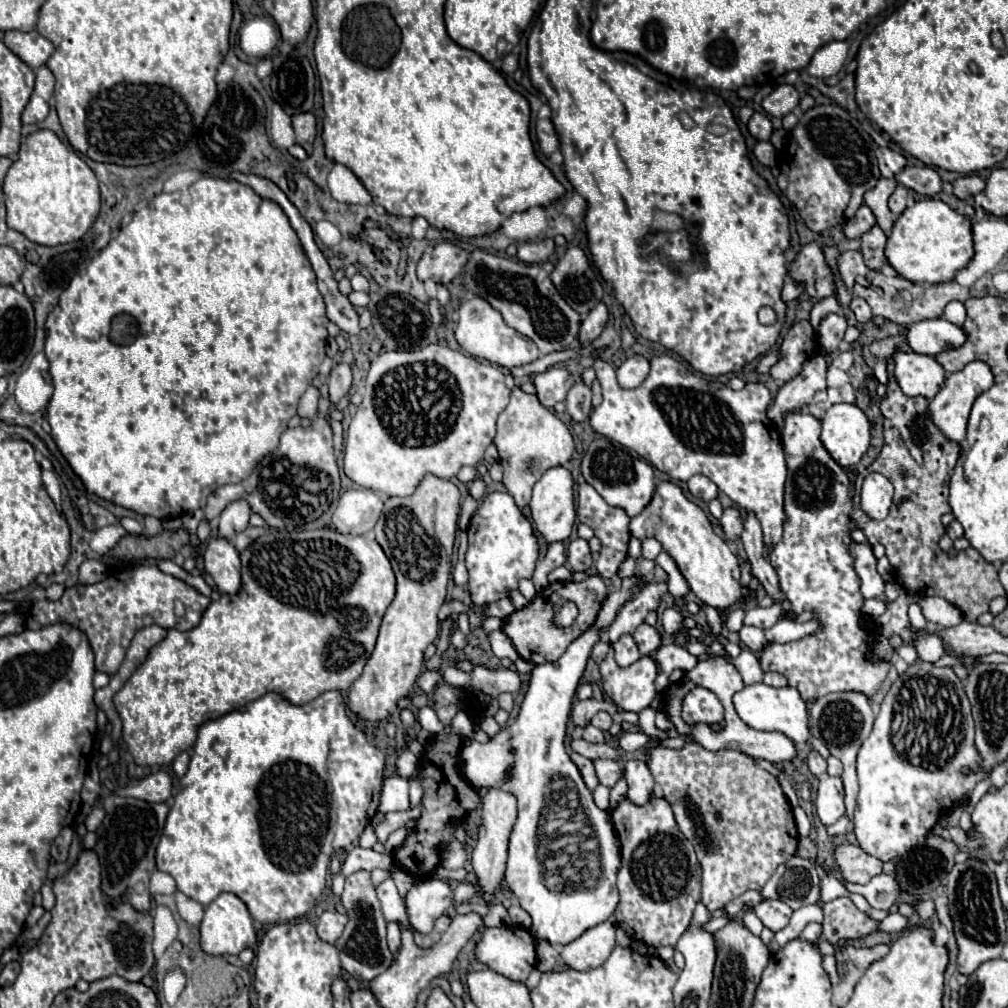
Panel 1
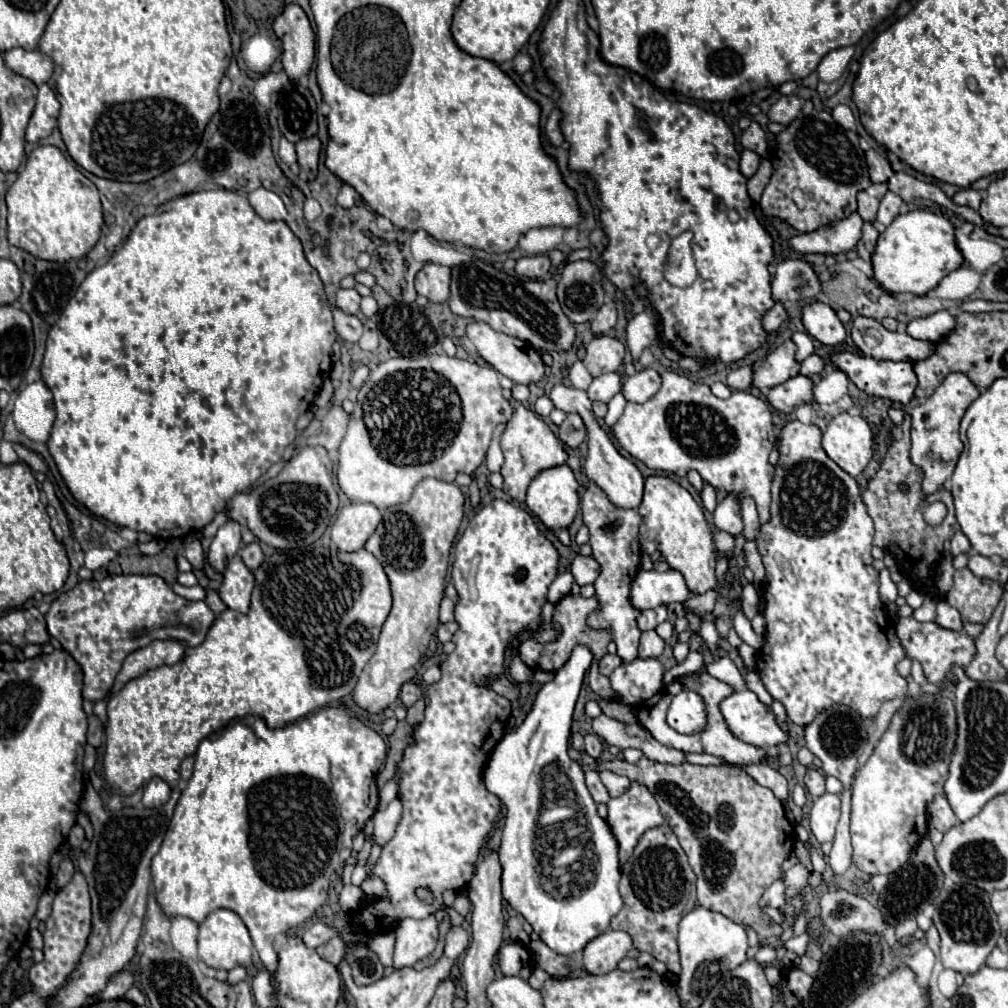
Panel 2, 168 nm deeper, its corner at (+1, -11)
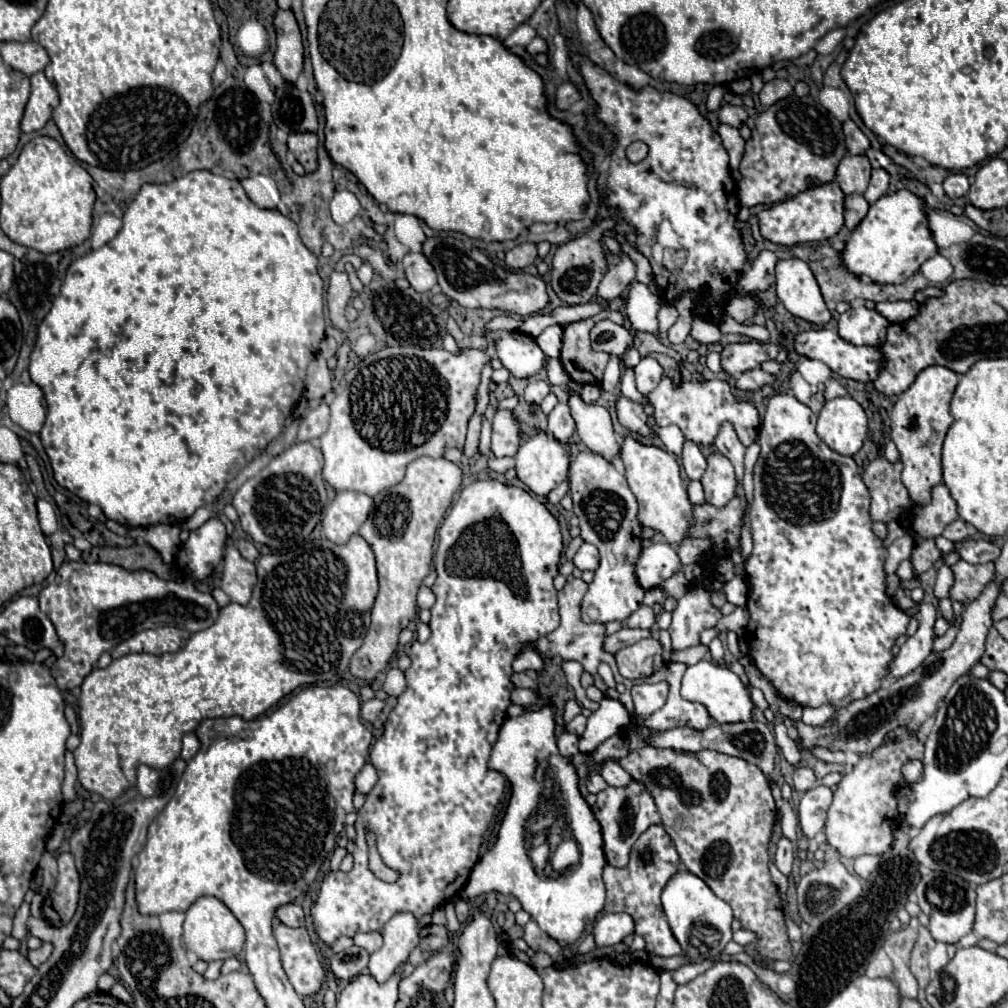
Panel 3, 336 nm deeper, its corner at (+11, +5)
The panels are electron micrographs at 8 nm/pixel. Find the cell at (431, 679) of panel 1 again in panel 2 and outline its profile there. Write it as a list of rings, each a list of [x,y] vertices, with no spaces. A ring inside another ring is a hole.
[[[407,682],[407,684],[403,684],[403,686],[401,686],[399,698],[401,698],[403,706],[405,706],[405,708],[409,708],[409,706],[413,706],[413,704],[423,696],[423,694],[425,694],[425,692],[423,692],[423,686],[421,686],[421,684]]]

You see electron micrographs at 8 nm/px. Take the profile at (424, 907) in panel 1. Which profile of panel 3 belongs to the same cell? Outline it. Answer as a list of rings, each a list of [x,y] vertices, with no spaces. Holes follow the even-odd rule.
[[[397,912],[383,928],[383,946],[371,954],[369,972],[377,982],[385,982],[419,944],[419,922],[411,912]]]

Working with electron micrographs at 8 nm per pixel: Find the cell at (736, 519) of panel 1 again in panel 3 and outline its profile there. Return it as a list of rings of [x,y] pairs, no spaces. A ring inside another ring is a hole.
[[[713,452],[707,458],[707,472],[701,478],[703,490],[705,490],[705,500],[717,508],[723,508],[729,504],[729,500],[735,496],[735,472],[729,460],[721,456],[719,452]]]

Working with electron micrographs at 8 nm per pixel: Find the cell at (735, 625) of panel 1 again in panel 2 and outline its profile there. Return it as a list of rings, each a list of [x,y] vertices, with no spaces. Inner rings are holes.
[[[747,584],[743,588],[743,614],[751,620],[759,610],[757,610],[757,602],[759,602],[759,594],[755,590],[753,584]]]

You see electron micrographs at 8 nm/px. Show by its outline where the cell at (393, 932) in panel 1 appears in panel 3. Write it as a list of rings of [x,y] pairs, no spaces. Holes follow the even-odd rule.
[[[359,932],[359,934],[355,934],[353,940],[355,940],[357,946],[365,948],[369,954],[375,952],[375,950],[379,950],[381,944],[383,944],[383,938],[381,938],[379,932]]]

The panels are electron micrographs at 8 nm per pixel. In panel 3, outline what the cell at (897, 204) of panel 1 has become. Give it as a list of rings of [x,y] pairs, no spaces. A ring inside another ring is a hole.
[[[873,170],[873,176],[871,176],[871,182],[869,182],[869,188],[865,190],[863,198],[873,204],[877,202],[881,196],[887,194],[887,188],[889,188],[889,174],[885,170]]]

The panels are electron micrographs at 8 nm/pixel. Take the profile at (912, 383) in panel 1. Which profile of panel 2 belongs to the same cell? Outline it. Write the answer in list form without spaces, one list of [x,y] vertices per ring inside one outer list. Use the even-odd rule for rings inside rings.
[[[833,352],[829,354],[829,362],[833,368],[847,374],[847,378],[869,396],[879,396],[891,402],[907,404],[913,398],[915,392],[915,372],[911,368],[911,362],[891,362],[891,360],[875,360],[853,352]]]

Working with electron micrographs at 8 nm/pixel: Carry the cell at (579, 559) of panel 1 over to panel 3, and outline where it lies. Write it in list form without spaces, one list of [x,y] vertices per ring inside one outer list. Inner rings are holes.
[[[583,544],[579,550],[577,550],[577,554],[575,554],[575,558],[573,558],[573,564],[579,568],[579,570],[595,570],[597,568],[597,564],[599,564],[599,552],[597,552],[597,548],[593,546],[593,544]]]

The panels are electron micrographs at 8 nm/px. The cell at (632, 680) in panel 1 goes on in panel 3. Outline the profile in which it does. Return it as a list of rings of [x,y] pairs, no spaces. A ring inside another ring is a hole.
[[[645,638],[629,648],[621,648],[621,652],[615,654],[619,674],[629,680],[649,678],[657,668],[661,668],[661,644],[655,638]]]

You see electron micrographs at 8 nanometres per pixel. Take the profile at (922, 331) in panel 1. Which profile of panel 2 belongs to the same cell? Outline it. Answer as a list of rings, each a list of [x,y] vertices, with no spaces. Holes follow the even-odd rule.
[[[865,316],[853,320],[851,338],[855,346],[875,360],[903,360],[915,362],[925,360],[935,350],[933,342],[915,340],[905,332],[891,332],[881,326],[881,322]]]

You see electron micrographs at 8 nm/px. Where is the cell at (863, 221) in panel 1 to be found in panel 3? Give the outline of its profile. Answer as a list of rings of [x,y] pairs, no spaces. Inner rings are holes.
[[[837,182],[823,184],[821,188],[805,190],[795,198],[789,198],[785,202],[773,204],[771,208],[763,210],[759,214],[761,234],[767,240],[783,246],[795,246],[805,242],[825,242],[843,228],[843,202],[845,202],[845,194],[841,192]]]

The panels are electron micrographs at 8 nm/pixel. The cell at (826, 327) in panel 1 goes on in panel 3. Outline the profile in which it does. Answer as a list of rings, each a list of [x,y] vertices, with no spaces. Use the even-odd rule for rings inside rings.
[[[799,258],[779,260],[775,270],[777,296],[793,316],[811,324],[827,324],[831,320],[831,312],[825,306],[817,280],[807,262]]]

